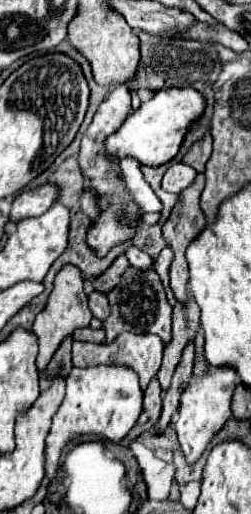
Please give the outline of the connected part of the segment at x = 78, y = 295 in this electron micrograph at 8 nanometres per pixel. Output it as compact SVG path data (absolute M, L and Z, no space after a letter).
M65 265L57 275L55 275L55 281L53 281L53 291L43 307L43 311L35 317L35 323L33 323L33 333L37 335L39 339L39 355L37 355L37 369L43 371L49 363L49 359L53 357L53 353L57 351L59 343L73 333L73 329L77 327L87 327L89 321L91 321L91 311L87 307L87 295L83 291L83 277L81 277L81 271L77 271L77 267L73 265Z

